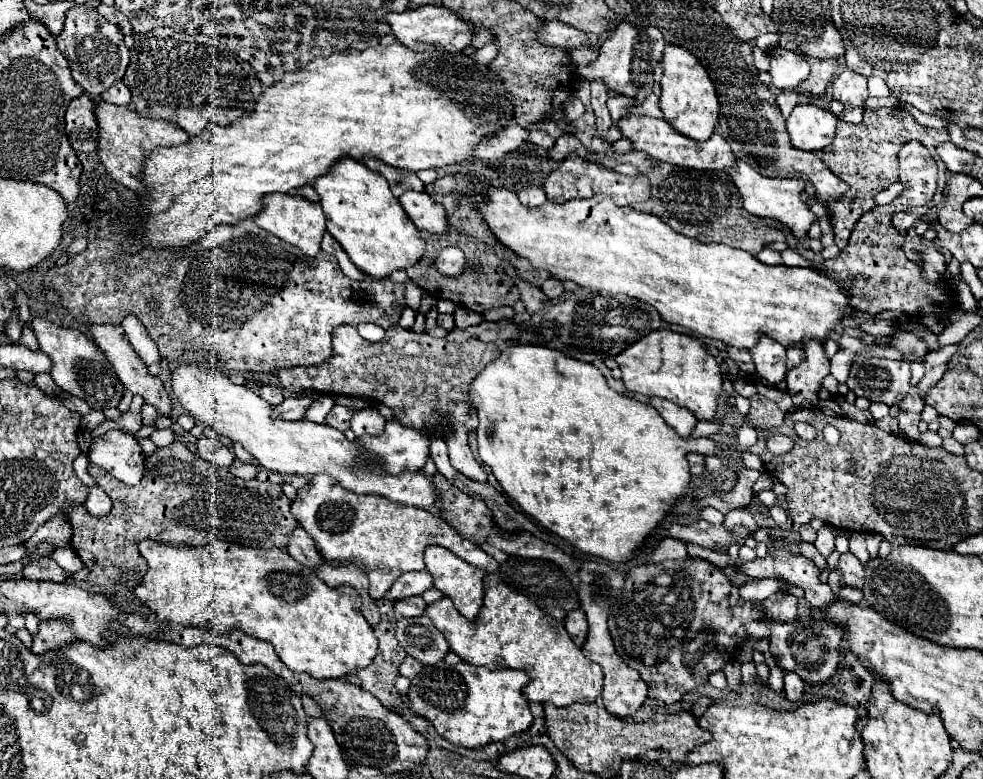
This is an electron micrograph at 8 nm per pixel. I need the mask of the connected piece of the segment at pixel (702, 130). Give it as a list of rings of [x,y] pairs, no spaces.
[[[665,45],[661,65],[663,65],[661,77],[663,93],[659,97],[659,107],[663,111],[663,117],[683,135],[689,135],[691,139],[697,141],[705,141],[713,133],[719,117],[717,93],[705,67],[697,61],[695,55],[691,55],[687,49],[679,45]]]

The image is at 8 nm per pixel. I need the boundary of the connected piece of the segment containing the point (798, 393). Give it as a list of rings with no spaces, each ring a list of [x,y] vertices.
[[[805,339],[803,343],[803,351],[805,351],[805,359],[787,373],[787,391],[793,399],[793,403],[797,407],[813,407],[819,403],[819,389],[821,389],[821,381],[825,375],[829,375],[829,359],[825,355],[823,343],[819,339]]]

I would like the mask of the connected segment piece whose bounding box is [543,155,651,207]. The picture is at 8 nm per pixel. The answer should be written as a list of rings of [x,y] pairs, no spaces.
[[[567,157],[561,161],[559,169],[555,169],[553,173],[549,173],[549,177],[545,179],[543,183],[543,189],[547,193],[547,199],[553,201],[553,203],[565,203],[573,197],[593,197],[593,195],[607,195],[613,199],[615,205],[623,207],[623,205],[631,205],[631,203],[637,203],[637,201],[647,201],[649,199],[649,179],[647,175],[643,173],[637,173],[635,177],[627,177],[627,175],[621,175],[613,169],[605,169],[605,167],[599,167],[587,159],[581,159],[581,157]]]

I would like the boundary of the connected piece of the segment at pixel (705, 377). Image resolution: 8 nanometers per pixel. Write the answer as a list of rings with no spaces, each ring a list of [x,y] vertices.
[[[655,329],[621,351],[615,361],[623,371],[623,383],[629,391],[685,405],[697,415],[697,419],[715,419],[717,397],[721,393],[723,379],[715,357],[707,355],[701,339],[671,329]]]

